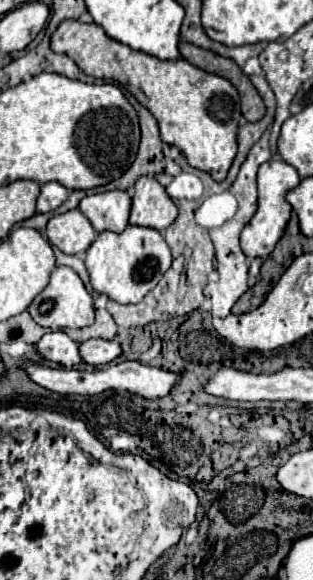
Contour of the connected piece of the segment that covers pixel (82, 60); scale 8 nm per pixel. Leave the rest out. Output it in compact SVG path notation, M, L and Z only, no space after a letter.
M79 20L61 22L51 36L51 48L53 52L67 54L85 74L125 86L155 116L163 142L177 146L193 168L211 174L217 182L225 180L237 154L237 128L241 118L239 92L231 82L217 74L207 74L183 58L159 60L131 50L111 40L101 26Z

